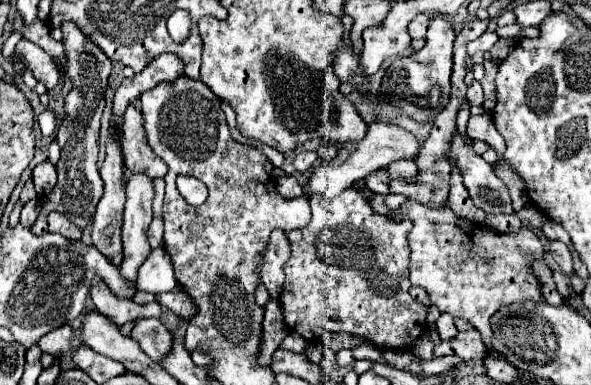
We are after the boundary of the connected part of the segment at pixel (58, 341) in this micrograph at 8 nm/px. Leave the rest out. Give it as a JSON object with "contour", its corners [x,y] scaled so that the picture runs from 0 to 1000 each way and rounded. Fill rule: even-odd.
{"contour":[[[117,844],[96,849],[90,860],[83,860],[80,870],[73,870],[73,881],[66,881],[66,906],[86,922],[107,922],[110,912],[120,906],[120,875],[124,875],[124,855]]]}

